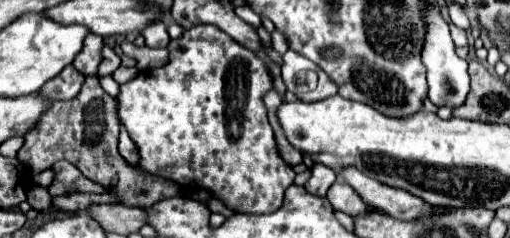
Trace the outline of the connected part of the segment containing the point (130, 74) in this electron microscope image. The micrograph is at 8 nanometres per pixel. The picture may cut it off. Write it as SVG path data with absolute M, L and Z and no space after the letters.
M120 67L112 77L122 85L122 83L128 83L130 79L134 79L138 75L138 69L136 67Z

